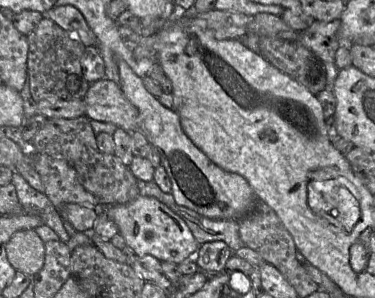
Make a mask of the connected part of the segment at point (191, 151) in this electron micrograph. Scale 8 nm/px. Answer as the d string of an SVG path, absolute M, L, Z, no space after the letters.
M119 60L118 73L119 87L138 110L136 130L158 149L161 165L171 180L171 194L176 203L210 219L239 220L249 214L254 209L257 199L247 180L213 163L185 134L178 112L166 108L151 95L142 79L123 60Z

